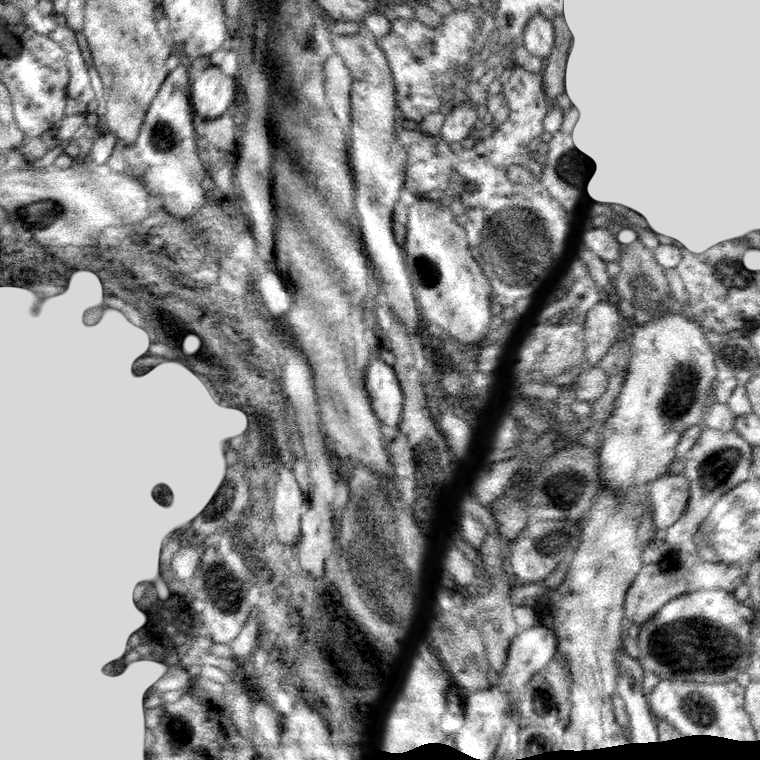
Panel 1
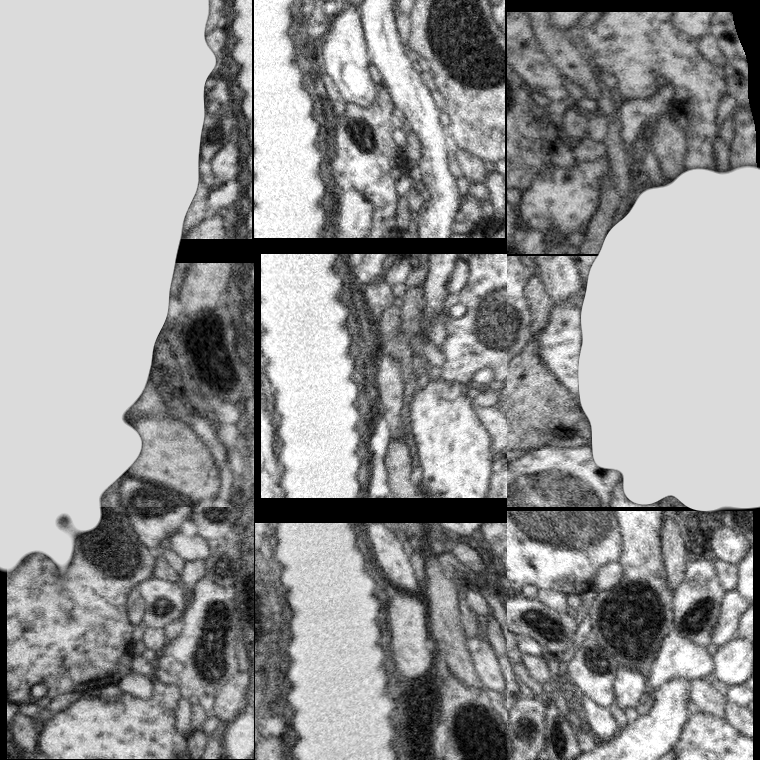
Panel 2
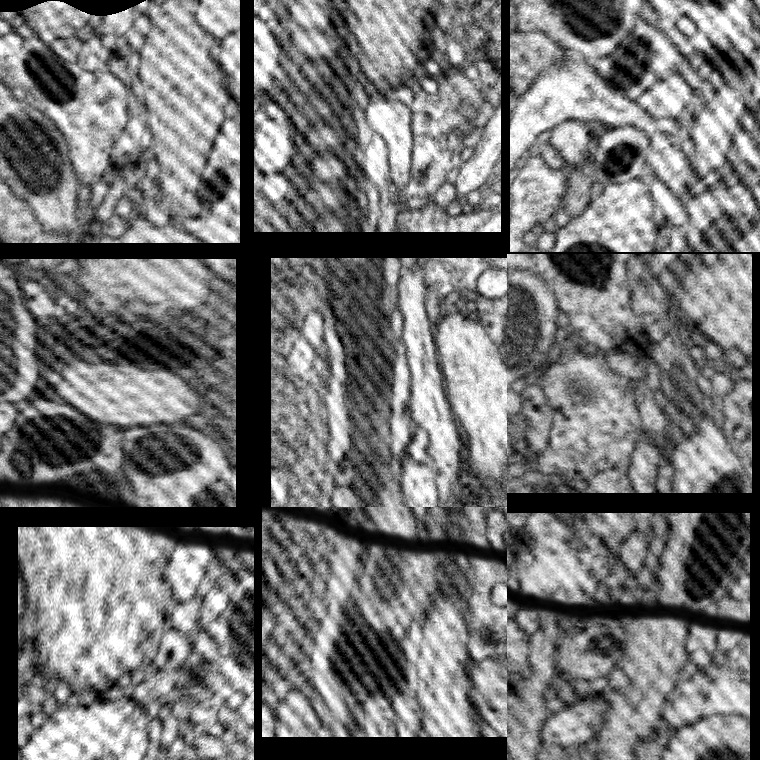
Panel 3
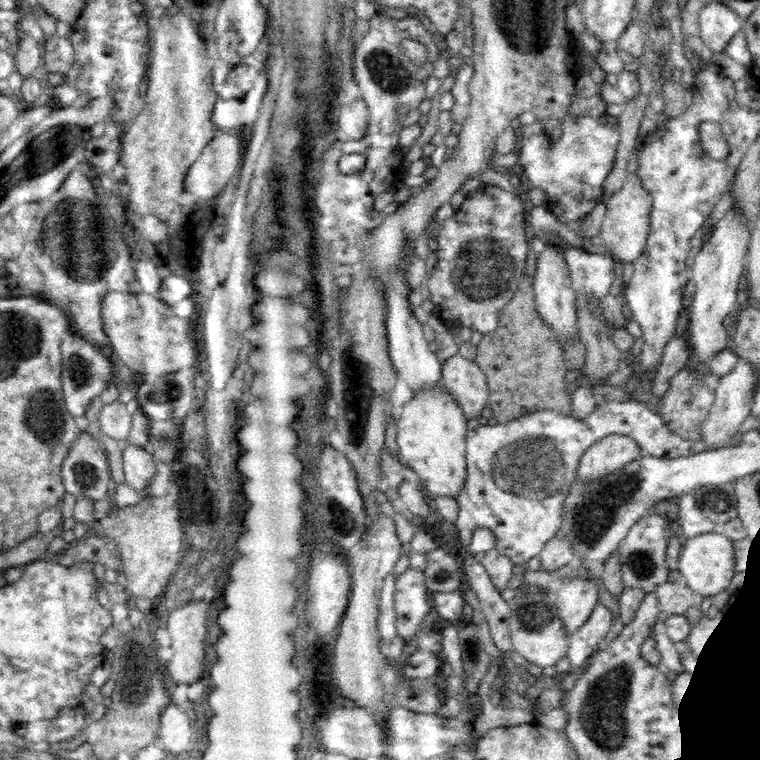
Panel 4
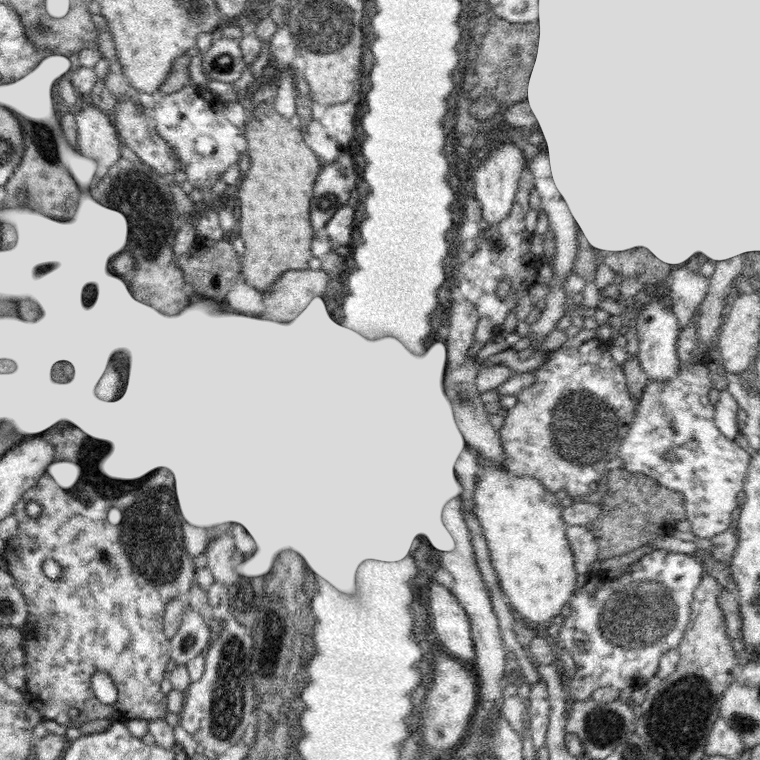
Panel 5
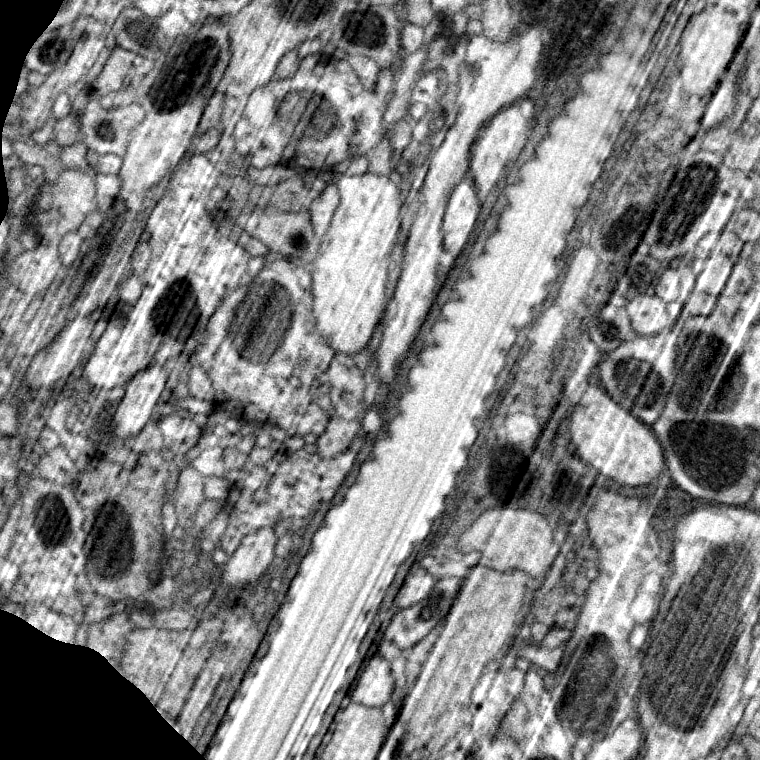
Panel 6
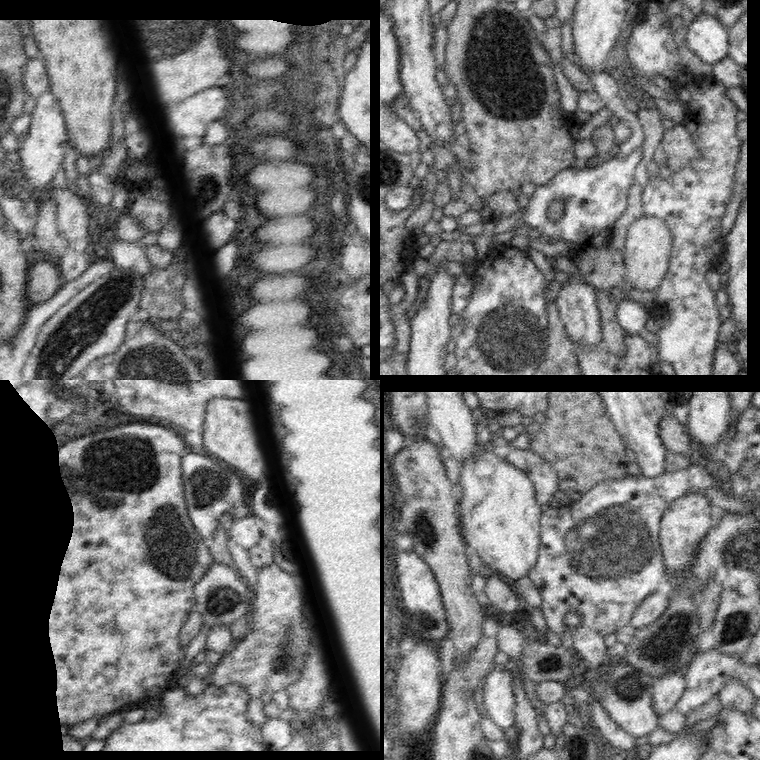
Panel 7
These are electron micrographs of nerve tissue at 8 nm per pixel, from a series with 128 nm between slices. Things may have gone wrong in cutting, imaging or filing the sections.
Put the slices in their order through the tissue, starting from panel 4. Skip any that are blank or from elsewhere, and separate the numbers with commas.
4, 7, 2, 5, 6, 3, 1

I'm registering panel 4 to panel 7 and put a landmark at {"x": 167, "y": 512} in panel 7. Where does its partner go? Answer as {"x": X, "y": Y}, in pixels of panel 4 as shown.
{"x": 50, "y": 388}

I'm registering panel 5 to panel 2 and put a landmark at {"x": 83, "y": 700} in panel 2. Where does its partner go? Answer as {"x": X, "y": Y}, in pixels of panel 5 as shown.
{"x": 112, "y": 731}

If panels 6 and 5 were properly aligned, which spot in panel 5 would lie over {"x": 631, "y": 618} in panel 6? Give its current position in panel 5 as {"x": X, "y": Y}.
{"x": 135, "y": 285}

